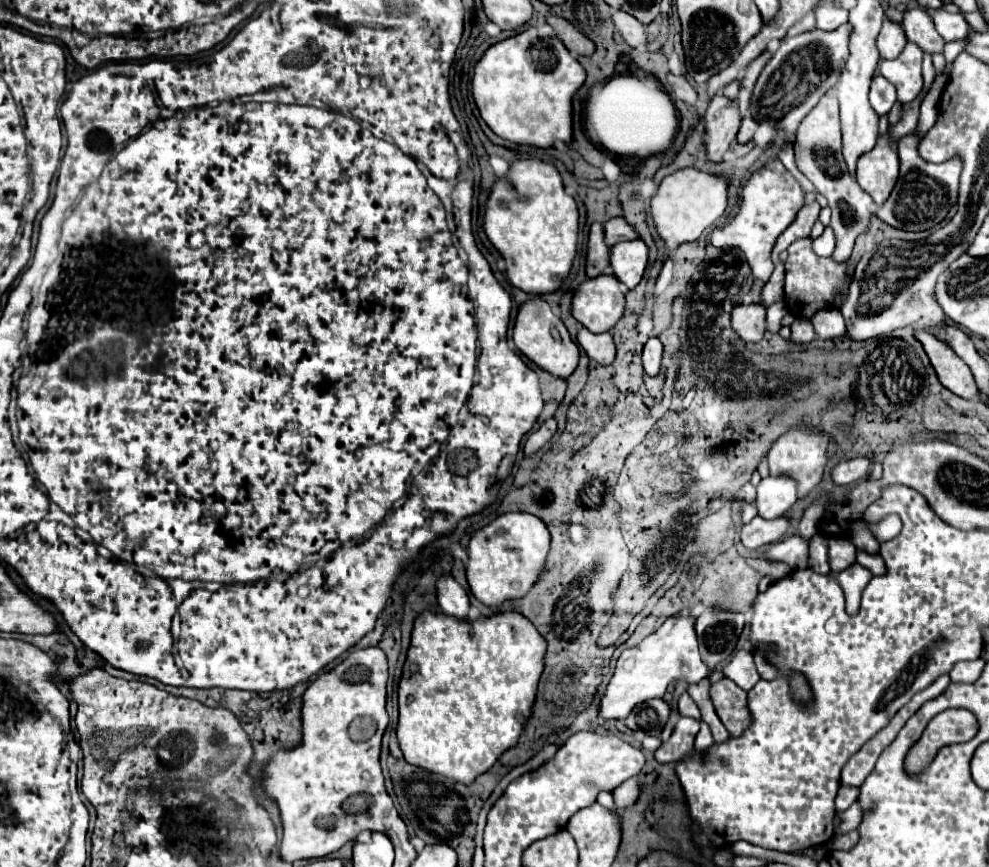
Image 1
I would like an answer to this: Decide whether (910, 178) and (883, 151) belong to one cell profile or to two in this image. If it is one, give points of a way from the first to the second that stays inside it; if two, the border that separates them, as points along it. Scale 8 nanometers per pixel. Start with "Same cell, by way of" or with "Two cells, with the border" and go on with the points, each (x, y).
Two cells, with the border (876, 207), (883, 206), (887, 202), (900, 175), (900, 161), (895, 145)

